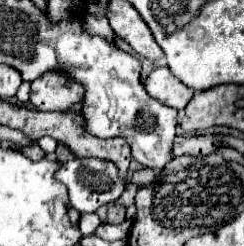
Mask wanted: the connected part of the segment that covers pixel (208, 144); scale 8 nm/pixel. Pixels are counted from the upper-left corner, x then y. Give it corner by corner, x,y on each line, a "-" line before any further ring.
177,135
175,137
175,155
209,155
217,149
221,141
211,135

